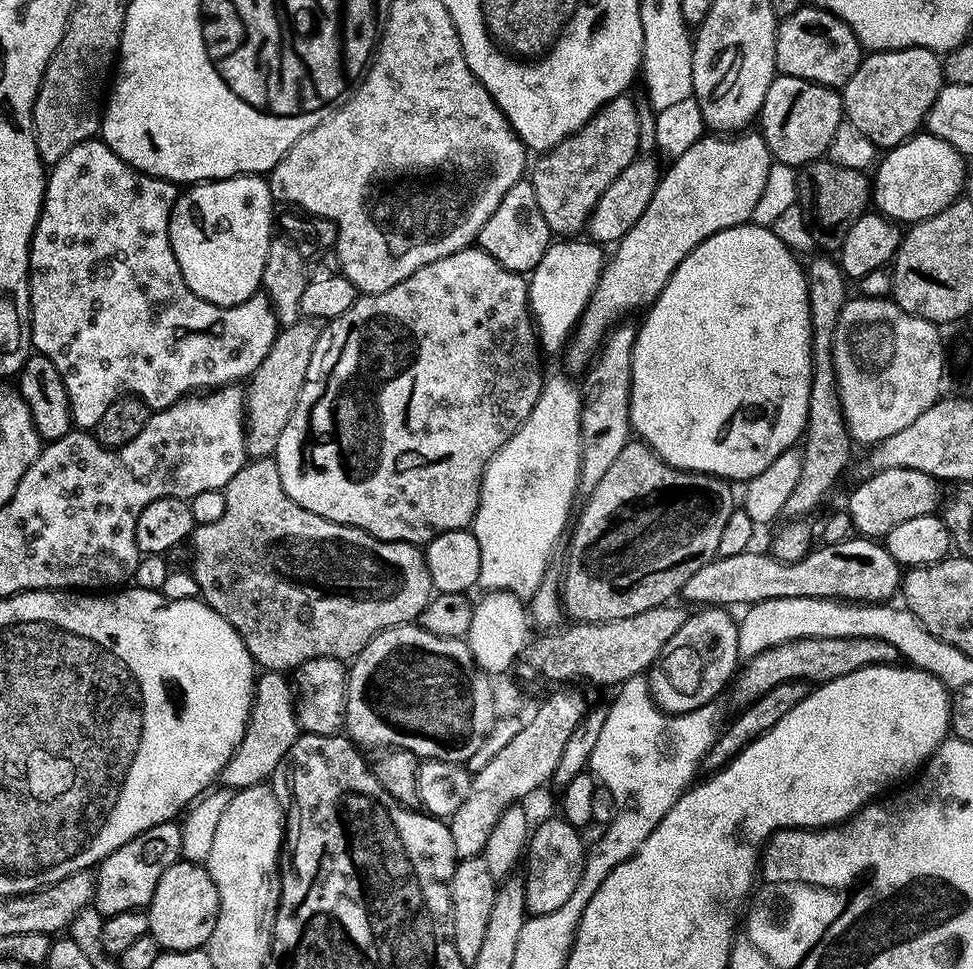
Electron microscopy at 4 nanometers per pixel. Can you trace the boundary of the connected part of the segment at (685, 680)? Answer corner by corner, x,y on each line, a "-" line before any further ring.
715,606
701,607
689,615
688,621
682,630
678,630
678,634
674,634
674,638
666,642
666,650
660,656
658,666
650,672
652,699
665,712
692,712
703,704
713,703
717,699
715,696
724,687
724,691
729,687
738,668
736,660
741,659
740,630
730,613

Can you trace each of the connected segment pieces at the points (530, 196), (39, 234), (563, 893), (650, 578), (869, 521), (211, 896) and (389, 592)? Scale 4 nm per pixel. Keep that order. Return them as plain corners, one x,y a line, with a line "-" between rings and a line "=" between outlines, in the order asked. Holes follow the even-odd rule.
522,178
517,184
510,186
510,190
506,190
506,198
498,202
498,210
494,210
490,218
486,218
478,244
486,250
486,254
490,254
490,258
502,262
506,270
528,274
538,266
538,262
542,262
553,240
554,234
548,228
546,218
542,218
531,179
=
93,138
82,142
78,146
74,146
74,150
70,150
64,157
58,158
58,162
51,165
50,171
47,173
44,186
44,205
40,207
40,220
36,223
36,229
32,235
32,245
28,251
28,301
30,302
30,310
32,311
32,346
39,355
50,358
50,362
54,362
58,374
62,374
62,382
64,383
64,389
68,395
70,410
72,411
72,423
77,429
95,429
98,418
102,418
102,413
105,412
106,406
110,406
110,402
114,402
122,394
137,396
138,399
145,400
149,408
159,410
170,407
175,400
182,400
189,394
200,394
205,390
215,390
235,385
237,382
240,382
240,379
243,381
245,378
251,377
254,370
258,370
262,358
266,358
266,354
274,342
278,325
276,322
276,312
272,309
272,304
268,301
267,296
257,294
250,297
246,302
235,304
229,308
223,308
222,306
211,304
202,298
198,298
198,294
194,294
194,290
190,290
190,286
186,286
186,282
182,278
182,270
178,266
178,258
174,258
174,250
170,246
170,238
168,237
168,216
172,213
172,208
176,204
177,195
177,185
173,184
172,181
163,180
157,176
148,176
145,172
140,172
137,168
132,168
122,158
118,158
118,154
114,154
114,150
110,150
110,146
106,146
103,140
99,138
=
563,818
544,820
531,829
526,849
528,873
522,876
526,906
531,915
550,914
575,896
586,855
586,843
580,836
583,836
581,829
570,826
=
633,439
614,458
602,482
587,493
588,501
580,517
579,512
575,517
560,586
563,611
581,624
605,624
618,618
634,618
642,610
654,610
654,606
675,601
686,581
716,556
718,538
738,504
737,497
732,497
732,488
720,476
670,466
643,440
=
892,467
890,470
876,472
865,477
852,492
846,511
855,529
868,538
885,537
899,522
909,518
931,515
940,504
938,502
939,483
936,478
922,474
918,470
905,467
-
937,506
937,508
935,508
=
177,862
170,866
170,870
166,870
166,874
162,874
162,882
158,882
158,890
154,890
154,898
146,909
150,918
150,935
159,942
161,949
170,952
204,948
214,934
219,909
218,890
210,878
207,867
200,862
=
249,459
242,466
242,470
238,470
238,474
234,474
234,478
230,478
230,482
222,491
224,493
222,518
209,524
197,524
192,530
190,571
198,582
199,599
203,600
205,604
209,604
222,618
226,618
226,622
230,622
230,626
234,626
234,630
242,638
246,650
261,669
287,673
288,668
299,669
300,665
314,658
338,658
345,662
351,661
383,628
413,623
424,613
424,607
431,602
434,595
431,574
425,553
417,545
407,544
401,540
377,540
375,536
369,532
363,532
360,528
351,528
349,524
339,524
333,520
327,520
298,506
298,502
294,502
294,498
290,498
286,494
286,490
282,490
282,478
278,474
275,459

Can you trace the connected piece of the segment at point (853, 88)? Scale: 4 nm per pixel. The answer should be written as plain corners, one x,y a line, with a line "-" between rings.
896,48
892,52
874,52
869,51
867,55
861,59
858,70
854,70
854,74
850,74
850,78
842,86
842,95
844,98
844,114
847,120
854,122
854,126
858,126
858,130
862,130
862,134
866,134
866,138
870,138
870,142
876,144
877,149
887,150
896,148
904,140
909,140
912,136
917,135
925,127
928,119
928,111
930,106
934,106
934,98
938,98
938,94
943,90
944,83
944,65
939,55
931,48

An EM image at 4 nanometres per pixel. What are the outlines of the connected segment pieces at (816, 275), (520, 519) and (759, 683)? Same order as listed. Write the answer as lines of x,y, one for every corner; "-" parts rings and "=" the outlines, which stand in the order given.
813,255
811,257
813,260
806,264
810,326
812,327
812,381
810,382
808,423
802,437
804,448
802,447
800,452
798,483
794,486
794,491
790,493
790,498
786,498
786,506
783,510
783,515
785,517
788,516
788,518
808,518
804,516
810,515
827,498
828,491
839,482
840,475
848,468
848,459
852,456
852,448
854,449
854,441
844,421
844,411
842,410
842,402
838,394
838,382
836,381
836,371
834,370
834,330
838,326
838,314
842,314
844,303
850,299
850,292
848,292
849,281
840,269
839,263
833,257
832,260
828,257
831,255
820,255
824,256
=
549,375
530,418
494,454
480,483
480,505
470,528
477,538
481,558
479,587
488,592
512,592
519,598
531,598
549,571
548,559
570,524
572,499
578,496
580,483
580,390
562,376
=
804,638
791,640
751,657
745,663
748,665
745,668
743,665
739,669
730,692
736,695
736,700
740,706
747,706
762,694
774,690
774,686
787,680
802,680
819,686
828,680
842,678
846,674
854,674
854,670
862,670
875,664
896,664
900,659
900,652
894,650
894,646
890,642
882,642
880,638

